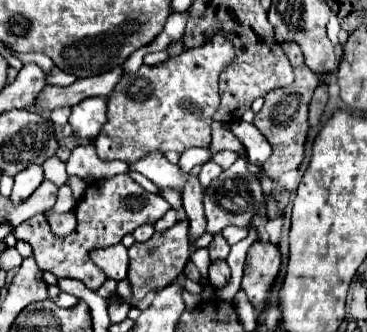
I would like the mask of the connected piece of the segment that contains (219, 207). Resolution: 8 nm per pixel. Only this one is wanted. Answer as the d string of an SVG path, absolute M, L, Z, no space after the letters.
M239 158L229 170L221 172L217 180L213 180L203 190L203 206L205 206L205 218L207 218L207 232L217 234L225 226L249 226L249 218L253 218L253 210L261 206L263 192L259 186L259 180L247 170L245 158Z

